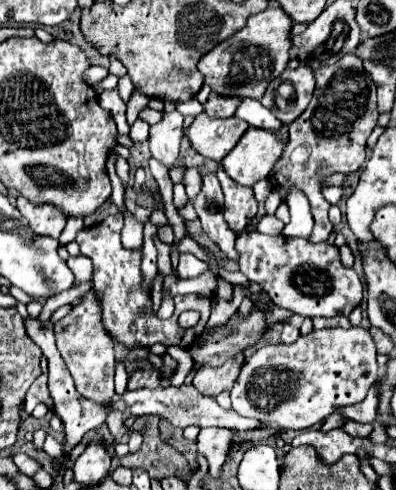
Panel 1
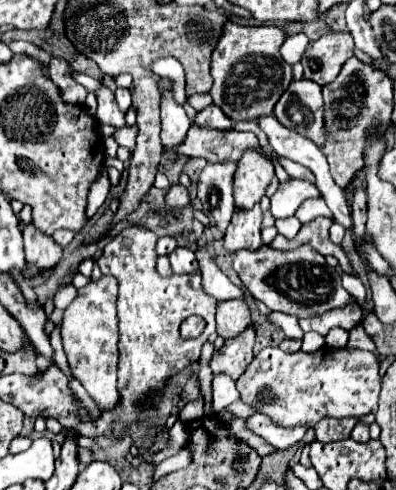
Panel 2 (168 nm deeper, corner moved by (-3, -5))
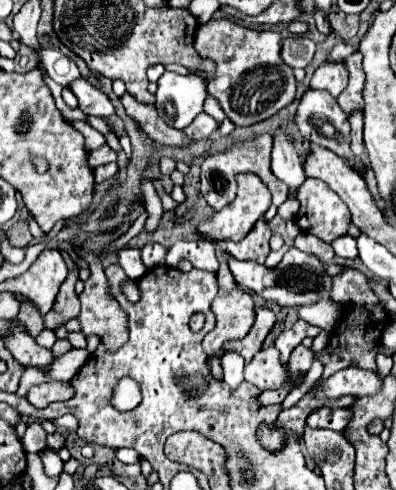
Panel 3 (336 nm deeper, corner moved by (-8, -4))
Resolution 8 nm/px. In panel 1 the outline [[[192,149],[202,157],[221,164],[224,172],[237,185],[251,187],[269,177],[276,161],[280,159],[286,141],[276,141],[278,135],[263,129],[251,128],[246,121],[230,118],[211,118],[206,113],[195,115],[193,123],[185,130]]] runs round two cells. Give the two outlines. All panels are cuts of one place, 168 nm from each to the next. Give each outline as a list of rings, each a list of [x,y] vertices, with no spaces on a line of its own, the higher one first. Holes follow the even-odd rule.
[[[199,113],[185,130],[185,136],[188,137],[192,149],[202,157],[221,164],[248,128],[251,125],[236,116],[211,118],[206,113]]]
[[[248,128],[246,133],[242,135],[238,144],[232,148],[232,151],[224,157],[221,161],[221,166],[237,185],[251,187],[264,178],[269,177],[272,168],[275,166],[276,161],[280,159],[286,141],[276,141],[278,135],[263,129]]]

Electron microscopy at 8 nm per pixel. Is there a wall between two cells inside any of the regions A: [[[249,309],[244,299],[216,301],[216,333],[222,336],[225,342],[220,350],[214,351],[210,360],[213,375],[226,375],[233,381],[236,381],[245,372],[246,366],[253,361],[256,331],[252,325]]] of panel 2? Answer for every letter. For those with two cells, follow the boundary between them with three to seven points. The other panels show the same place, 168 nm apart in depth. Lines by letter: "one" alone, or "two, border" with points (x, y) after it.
A: two, border (251, 325), (249, 324), (234, 337), (225, 339)

